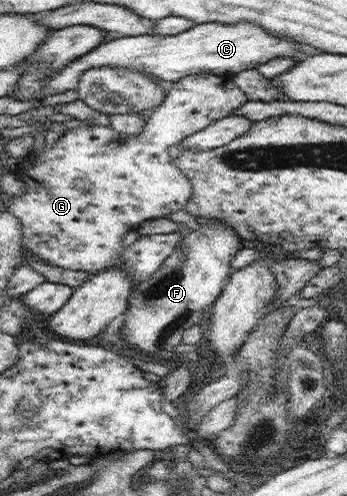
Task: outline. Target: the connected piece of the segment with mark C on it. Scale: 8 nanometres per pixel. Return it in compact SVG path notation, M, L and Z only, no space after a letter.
M240 21L231 25L216 22L196 24L188 31L177 35L122 36L100 43L86 55L71 60L60 71L54 71L52 77L44 83L44 89L38 93L37 99L43 100L51 94L78 89L80 75L92 67L106 65L128 68L130 71L152 74L168 84L194 74L234 76L245 69L258 69L258 66L276 58L294 57L294 61L298 63L302 61L302 54L302 44L285 37L275 37L258 23L250 21Z

